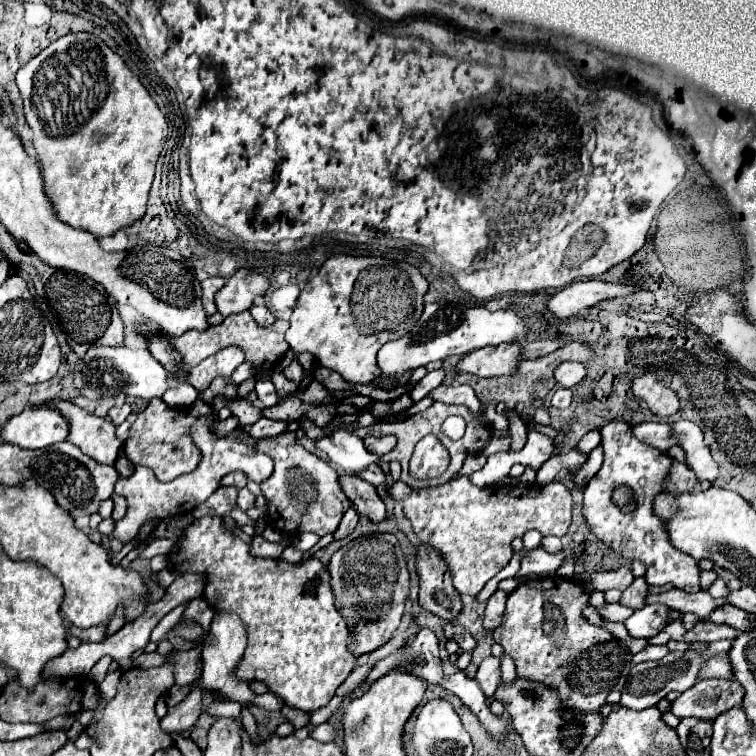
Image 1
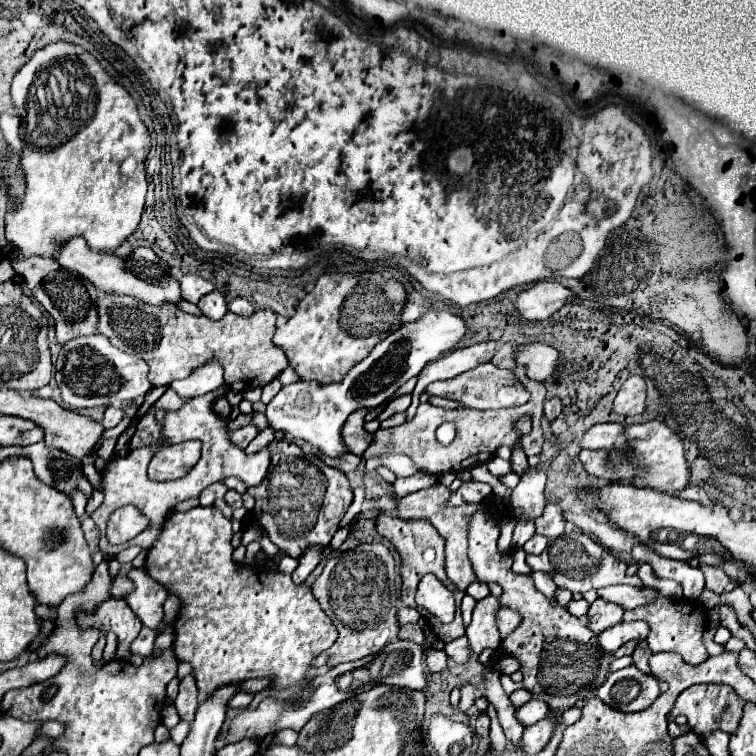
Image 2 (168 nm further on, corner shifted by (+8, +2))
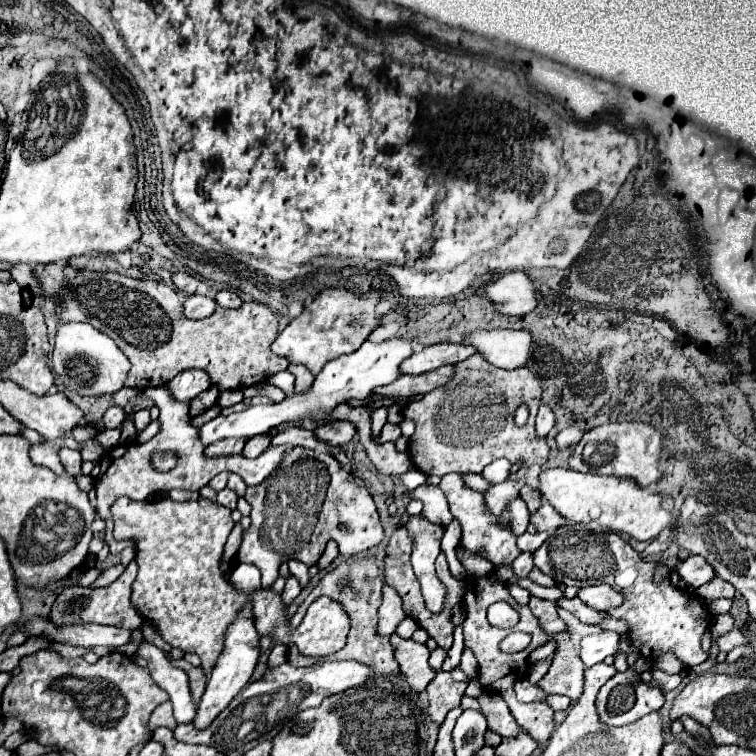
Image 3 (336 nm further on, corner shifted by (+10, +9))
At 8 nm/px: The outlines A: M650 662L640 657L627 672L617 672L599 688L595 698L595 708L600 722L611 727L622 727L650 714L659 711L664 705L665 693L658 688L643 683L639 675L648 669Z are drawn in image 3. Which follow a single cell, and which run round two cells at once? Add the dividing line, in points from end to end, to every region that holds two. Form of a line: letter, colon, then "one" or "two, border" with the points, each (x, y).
A: one

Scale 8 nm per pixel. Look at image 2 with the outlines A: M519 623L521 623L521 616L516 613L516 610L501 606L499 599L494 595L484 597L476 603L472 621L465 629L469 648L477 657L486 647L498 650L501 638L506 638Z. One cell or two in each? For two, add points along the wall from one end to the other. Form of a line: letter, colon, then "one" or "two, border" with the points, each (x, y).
A: two, border (500, 605), (496, 617), (497, 628), (501, 637)

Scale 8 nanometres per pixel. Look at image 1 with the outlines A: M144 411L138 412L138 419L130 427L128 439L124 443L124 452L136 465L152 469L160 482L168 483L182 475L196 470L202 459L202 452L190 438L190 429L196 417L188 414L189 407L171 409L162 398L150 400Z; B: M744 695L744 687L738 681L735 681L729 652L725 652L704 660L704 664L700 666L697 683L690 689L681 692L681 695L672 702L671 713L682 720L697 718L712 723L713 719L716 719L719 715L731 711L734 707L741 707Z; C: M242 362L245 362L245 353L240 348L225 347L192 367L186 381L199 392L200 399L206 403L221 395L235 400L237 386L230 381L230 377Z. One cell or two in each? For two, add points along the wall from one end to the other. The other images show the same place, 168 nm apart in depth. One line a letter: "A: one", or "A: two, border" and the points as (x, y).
A: one
B: two, border (698, 680), (721, 677), (734, 680)
C: two, border (229, 380), (225, 377), (217, 377), (206, 389), (199, 392)

